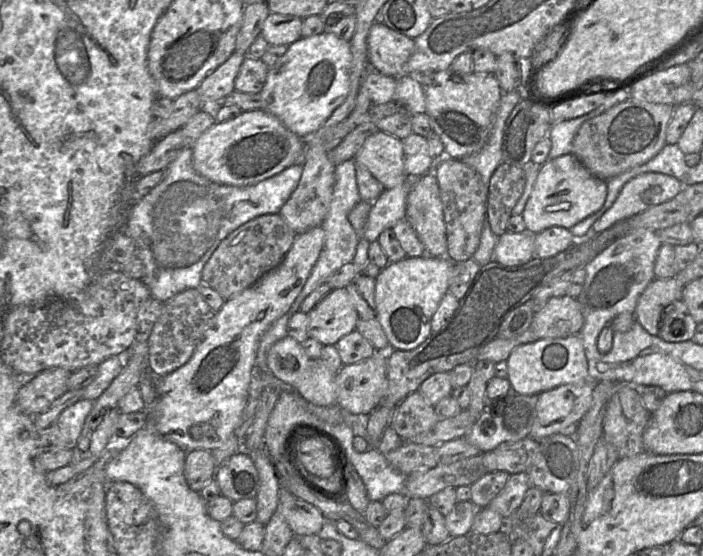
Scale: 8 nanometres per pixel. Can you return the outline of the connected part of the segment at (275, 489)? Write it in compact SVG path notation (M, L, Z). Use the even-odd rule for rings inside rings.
M265 446L259 450L245 452L252 459L260 482L259 491L256 495L256 521L266 525L278 507L280 479Z

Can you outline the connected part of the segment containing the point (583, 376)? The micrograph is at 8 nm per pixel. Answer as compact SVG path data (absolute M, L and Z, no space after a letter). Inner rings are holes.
M579 334L566 338L543 338L519 345L506 360L511 390L521 395L539 395L561 385L590 381L584 346Z

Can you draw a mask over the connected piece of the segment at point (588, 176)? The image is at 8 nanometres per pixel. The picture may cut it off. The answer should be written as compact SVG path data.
M564 154L541 165L533 190L523 210L526 230L537 234L558 226L572 228L597 212L607 196L606 180L593 175L574 154Z

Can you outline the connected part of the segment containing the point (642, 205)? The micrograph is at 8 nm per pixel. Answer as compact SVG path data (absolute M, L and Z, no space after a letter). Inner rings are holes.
M639 174L625 183L613 205L592 225L591 233L600 233L652 206L669 201L683 187L678 179L667 174Z

